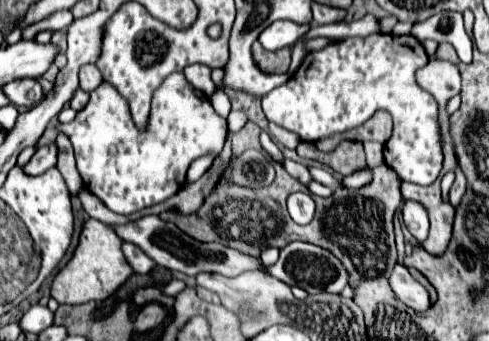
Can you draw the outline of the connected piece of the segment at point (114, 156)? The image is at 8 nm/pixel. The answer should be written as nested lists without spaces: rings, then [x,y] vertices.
[[[181,72],[169,74],[165,82],[153,92],[153,102],[151,102],[151,114],[147,120],[145,128],[137,128],[129,104],[123,100],[123,96],[117,92],[117,88],[109,82],[101,82],[97,90],[91,92],[89,104],[77,112],[75,120],[69,124],[59,124],[57,126],[59,134],[65,134],[69,142],[73,144],[75,158],[77,158],[77,170],[83,178],[83,184],[89,192],[93,192],[97,198],[103,200],[107,208],[111,208],[117,214],[131,214],[137,210],[143,210],[147,206],[159,204],[165,198],[171,198],[177,194],[177,190],[185,184],[185,174],[193,158],[207,156],[207,154],[219,154],[219,148],[223,148],[225,142],[225,132],[227,132],[227,122],[221,118],[209,98],[201,94],[197,88],[189,86],[187,78]]]

